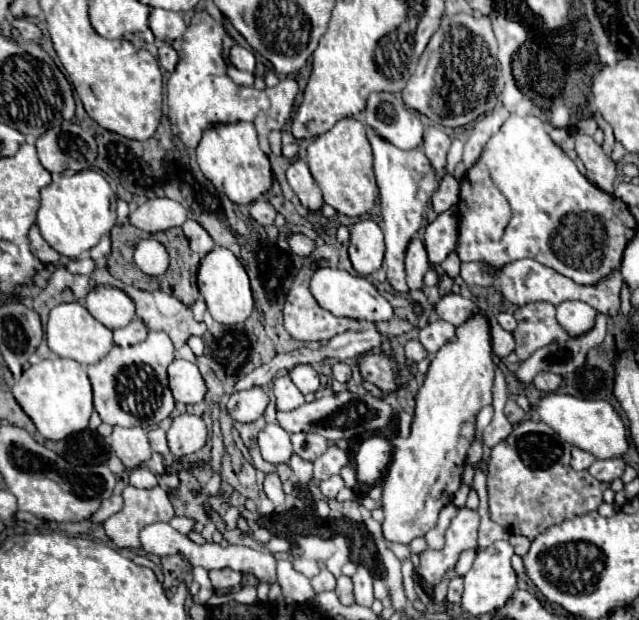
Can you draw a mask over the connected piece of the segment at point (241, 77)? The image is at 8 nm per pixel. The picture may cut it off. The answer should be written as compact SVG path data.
M229 66L229 76L235 84L241 84L241 86L251 86L253 84L253 74L251 72L245 72L245 70L237 70L235 66Z

